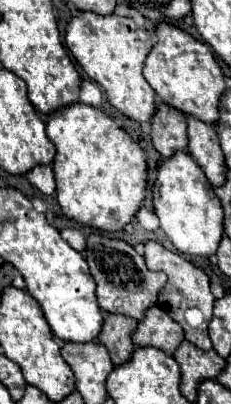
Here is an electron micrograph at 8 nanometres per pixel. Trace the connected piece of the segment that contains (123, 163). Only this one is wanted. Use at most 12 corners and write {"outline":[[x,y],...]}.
{"outline":[[110,115],[46,117],[62,213],[120,231],[148,189],[146,155]]}

